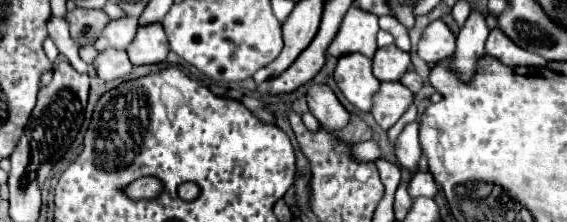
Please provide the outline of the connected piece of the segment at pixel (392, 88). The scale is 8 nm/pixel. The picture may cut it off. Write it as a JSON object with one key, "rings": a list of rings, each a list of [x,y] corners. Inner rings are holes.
{"rings":[[[381,82],[377,96],[373,96],[371,114],[383,130],[389,130],[413,102],[413,92],[401,82]]]}

